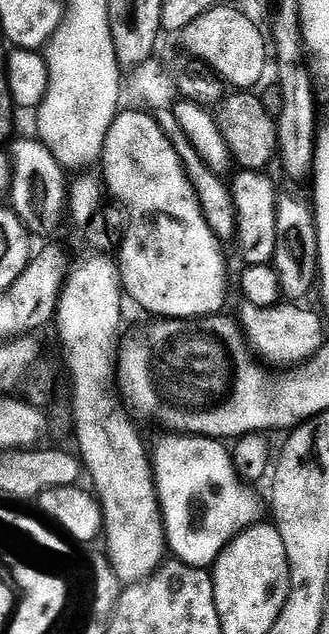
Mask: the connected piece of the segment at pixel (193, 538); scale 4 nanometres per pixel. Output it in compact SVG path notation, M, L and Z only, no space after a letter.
M180 432L166 433L166 438L161 438L157 442L157 447L151 450L151 467L153 469L153 483L157 490L157 500L161 505L161 519L165 522L165 540L172 557L179 562L186 562L189 566L200 566L202 568L212 567L217 558L225 551L226 546L241 533L242 530L254 525L253 518L253 498L244 490L243 479L237 473L234 466L234 455L229 455L225 451L226 443L216 438L203 438L196 434L182 434Z

